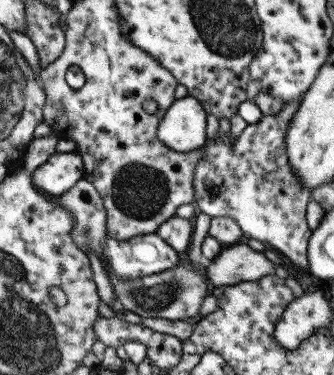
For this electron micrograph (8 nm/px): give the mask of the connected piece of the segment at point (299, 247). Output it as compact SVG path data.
M299 98L285 102L277 115L262 115L253 125L247 124L232 144L229 133L220 137L217 131L213 139L206 139L199 148L203 156L197 160L193 170L193 198L201 213L213 218L230 217L239 226L243 237L268 243L292 264L307 270L306 246L312 231L308 228L305 214L310 193L305 187L299 187L299 179L293 175L285 157L285 133L293 113L299 108L299 102Z

